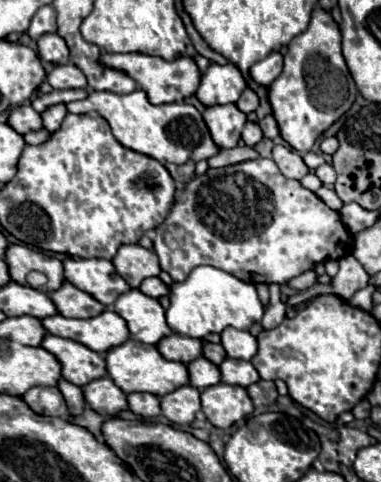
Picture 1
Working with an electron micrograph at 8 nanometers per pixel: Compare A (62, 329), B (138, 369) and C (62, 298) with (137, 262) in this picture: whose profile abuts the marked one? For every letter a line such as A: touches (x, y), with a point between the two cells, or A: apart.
A: apart
B: apart
C: apart

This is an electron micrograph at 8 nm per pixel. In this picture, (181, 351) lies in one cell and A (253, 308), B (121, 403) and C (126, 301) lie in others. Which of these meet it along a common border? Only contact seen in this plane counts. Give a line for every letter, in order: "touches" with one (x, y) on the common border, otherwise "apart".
A: touches (187, 335)
B: apart
C: touches (163, 337)

